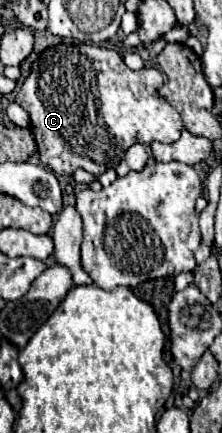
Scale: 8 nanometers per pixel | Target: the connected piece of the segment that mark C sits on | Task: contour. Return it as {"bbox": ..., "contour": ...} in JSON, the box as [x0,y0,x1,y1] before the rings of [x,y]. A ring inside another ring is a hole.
{"bbox":[16,43,184,177],"contour":[[[60,43],[56,47],[48,47],[40,53],[40,57],[32,63],[32,69],[30,69],[30,75],[24,79],[22,87],[18,89],[18,95],[16,95],[16,103],[22,105],[26,111],[28,111],[28,117],[30,117],[30,127],[32,127],[32,133],[34,133],[34,139],[36,139],[36,145],[38,145],[38,153],[40,153],[40,163],[50,167],[56,175],[62,175],[62,177],[72,177],[76,169],[86,169],[90,173],[104,173],[106,169],[114,169],[128,147],[132,147],[134,143],[142,143],[142,145],[150,145],[154,141],[162,141],[162,143],[172,143],[180,137],[184,125],[182,125],[182,119],[180,119],[180,113],[166,101],[158,95],[158,87],[162,87],[164,83],[164,75],[154,69],[154,67],[142,67],[138,71],[132,71],[126,67],[126,63],[122,61],[122,57],[114,51],[114,49],[106,49],[106,47],[98,47],[98,45],[88,45],[88,43]],[[68,71],[74,71],[78,75],[72,75],[72,77],[78,77],[78,81],[74,81],[74,89],[68,91]],[[90,95],[100,95],[100,109],[98,109],[98,115],[92,115],[90,117]]]}

